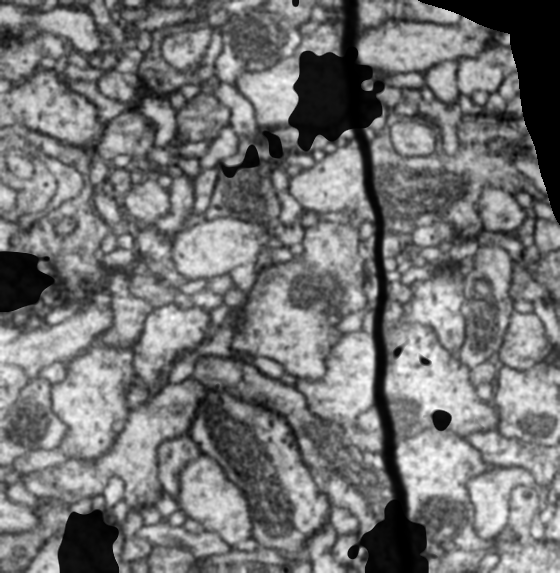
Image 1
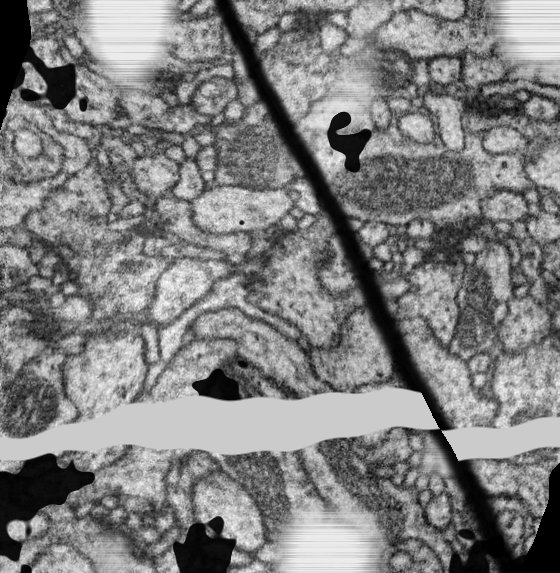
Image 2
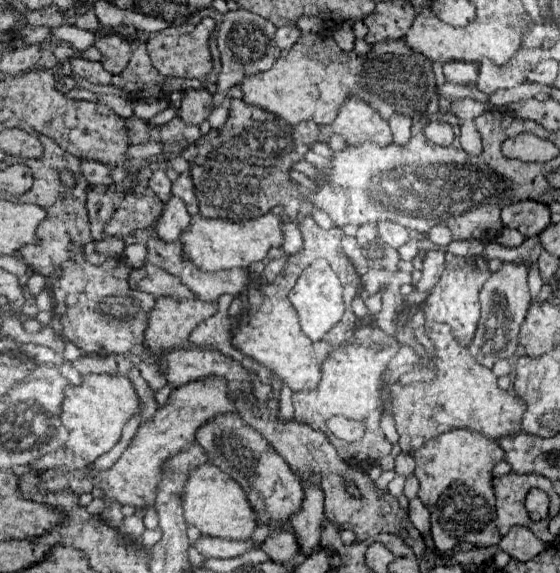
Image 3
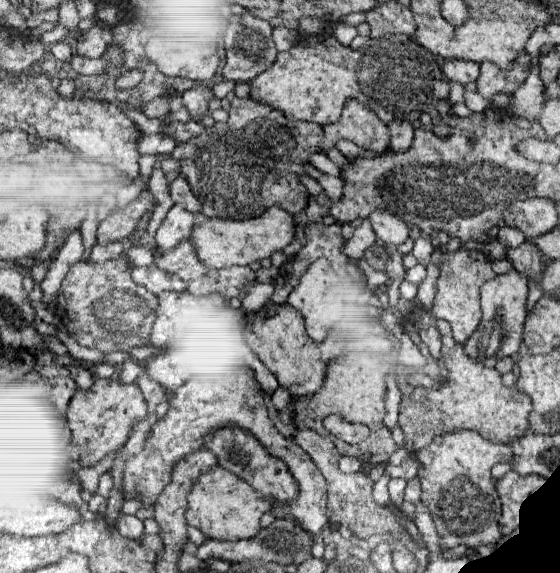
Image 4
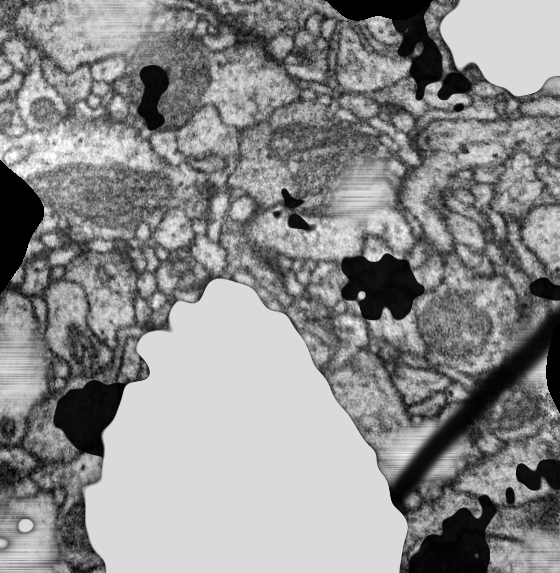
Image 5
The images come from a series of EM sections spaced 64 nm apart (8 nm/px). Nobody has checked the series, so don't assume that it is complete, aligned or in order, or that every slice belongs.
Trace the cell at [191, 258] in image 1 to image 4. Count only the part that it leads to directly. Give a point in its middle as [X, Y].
[222, 244]

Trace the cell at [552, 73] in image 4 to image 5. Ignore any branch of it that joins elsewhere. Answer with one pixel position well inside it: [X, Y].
[14, 51]

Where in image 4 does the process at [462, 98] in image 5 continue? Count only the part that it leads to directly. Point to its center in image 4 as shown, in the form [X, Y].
[134, 76]

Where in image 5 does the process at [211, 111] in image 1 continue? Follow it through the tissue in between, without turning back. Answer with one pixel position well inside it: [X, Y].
[363, 108]

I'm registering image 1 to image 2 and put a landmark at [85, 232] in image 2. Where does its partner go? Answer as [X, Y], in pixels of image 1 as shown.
[75, 262]

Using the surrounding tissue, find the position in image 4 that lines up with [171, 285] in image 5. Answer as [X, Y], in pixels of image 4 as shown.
[394, 275]

